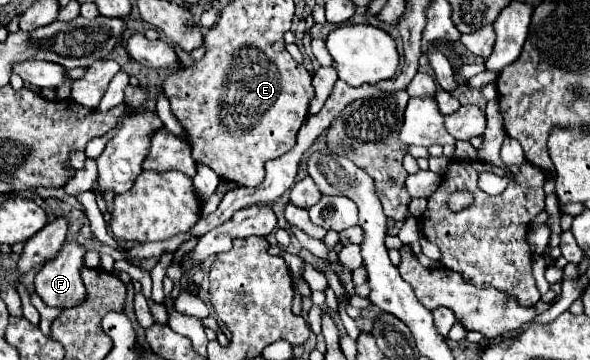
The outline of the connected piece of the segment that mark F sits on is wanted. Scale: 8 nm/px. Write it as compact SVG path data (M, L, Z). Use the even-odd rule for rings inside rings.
M65 242L59 254L47 262L35 276L35 292L47 306L71 308L85 298L81 280L85 246L79 242Z

